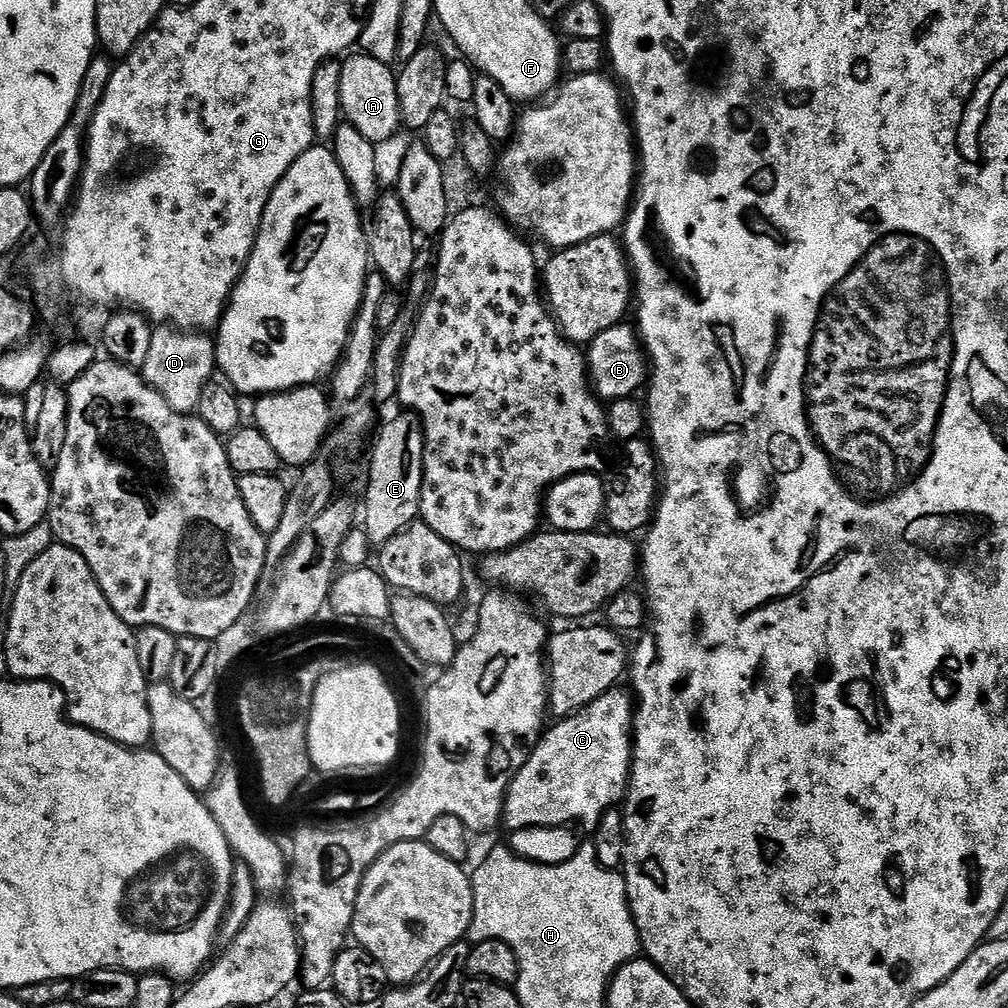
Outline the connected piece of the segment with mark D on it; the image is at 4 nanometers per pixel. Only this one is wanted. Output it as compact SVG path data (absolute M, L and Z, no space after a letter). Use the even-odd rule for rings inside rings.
M156 326L152 329L150 350L146 357L146 366L142 370L147 382L174 410L195 413L202 390L213 383L212 372L217 371L216 341L211 335L202 332L186 332L171 326Z

